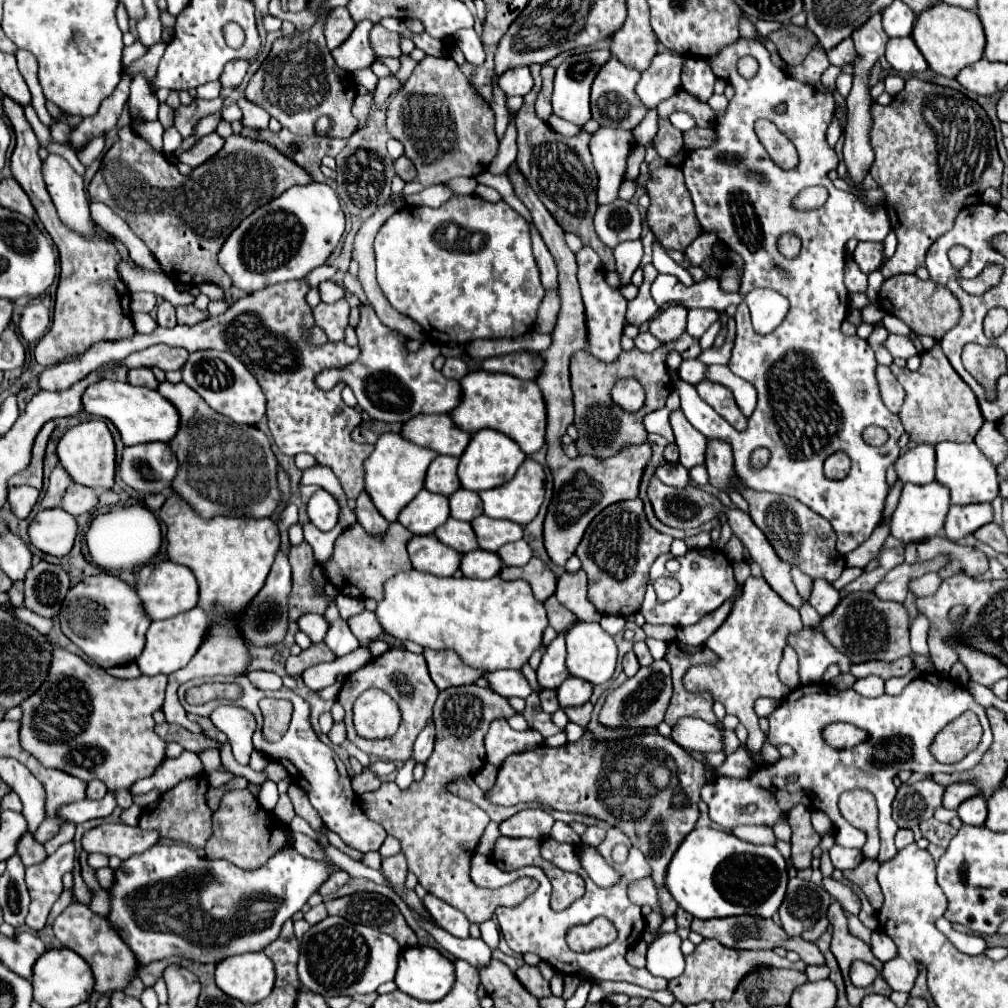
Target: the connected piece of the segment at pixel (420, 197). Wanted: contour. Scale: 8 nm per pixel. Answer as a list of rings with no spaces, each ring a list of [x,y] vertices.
[[[432,185],[416,195],[408,195],[406,203],[412,207],[420,207],[420,205],[430,205],[430,207],[440,207],[442,203],[446,203],[452,197],[452,191],[442,187],[442,185]]]

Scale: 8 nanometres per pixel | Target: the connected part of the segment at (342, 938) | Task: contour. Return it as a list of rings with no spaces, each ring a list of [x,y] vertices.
[[[326,917],[310,927],[300,943],[298,975],[306,989],[324,997],[372,993],[378,985],[394,981],[400,951],[396,939],[378,929],[348,923],[344,917]]]

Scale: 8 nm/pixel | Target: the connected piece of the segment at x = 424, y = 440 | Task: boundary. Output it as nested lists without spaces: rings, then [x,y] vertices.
[[[416,415],[404,423],[402,435],[416,445],[424,445],[452,457],[460,457],[472,437],[456,427],[450,415]]]

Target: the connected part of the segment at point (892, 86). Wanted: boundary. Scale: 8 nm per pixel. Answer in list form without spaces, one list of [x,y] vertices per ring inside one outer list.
[[[888,75],[886,77],[886,91],[894,97],[904,89],[904,79],[900,75]]]

